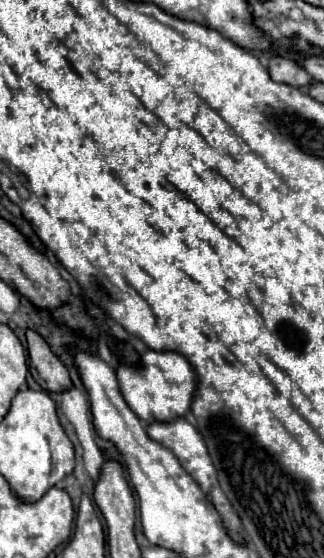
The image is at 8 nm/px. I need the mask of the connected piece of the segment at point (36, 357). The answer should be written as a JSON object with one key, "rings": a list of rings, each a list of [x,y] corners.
{"rings":[[[28,330],[28,354],[30,354],[30,374],[48,392],[66,392],[72,388],[70,374],[66,366],[52,354],[50,346],[34,330]]]}

